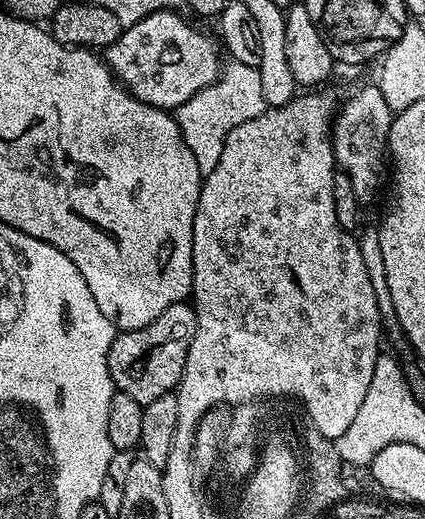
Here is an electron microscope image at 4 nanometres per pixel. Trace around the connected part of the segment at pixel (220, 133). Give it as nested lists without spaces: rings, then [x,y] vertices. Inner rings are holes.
[[[234,60],[224,61],[215,82],[206,86],[204,90],[197,91],[173,114],[185,144],[189,144],[189,152],[193,152],[200,175],[206,176],[213,172],[213,168],[217,168],[225,136],[229,136],[229,132],[233,132],[237,124],[245,124],[245,120],[261,116],[261,112],[268,108],[265,96],[261,92],[261,76],[258,69]]]

